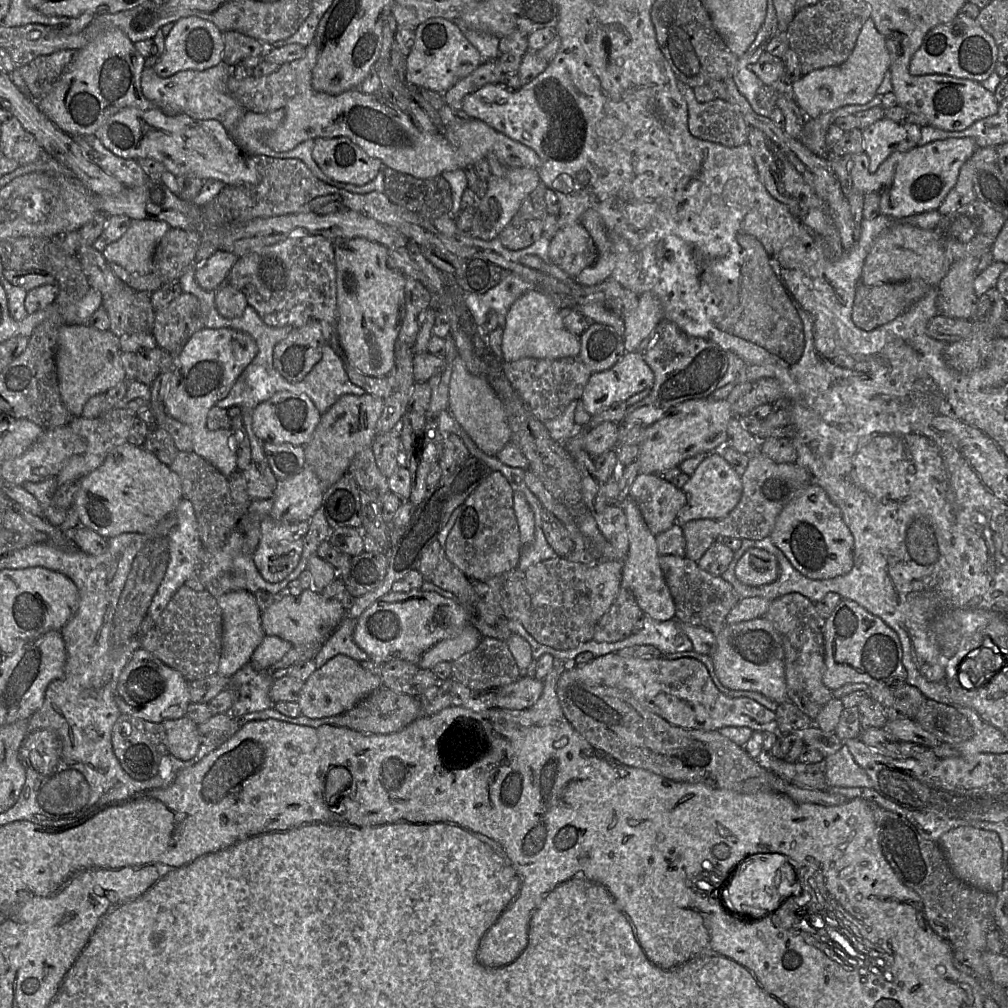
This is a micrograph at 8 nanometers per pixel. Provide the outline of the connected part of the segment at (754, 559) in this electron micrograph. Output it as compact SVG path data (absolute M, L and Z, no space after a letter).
M750 548L738 560L735 576L748 586L768 585L776 581L779 576L778 561L765 550Z

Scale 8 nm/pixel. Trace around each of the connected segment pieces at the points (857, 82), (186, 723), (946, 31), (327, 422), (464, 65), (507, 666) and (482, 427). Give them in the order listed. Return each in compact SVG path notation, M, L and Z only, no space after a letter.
M869 17L863 24L848 59L838 66L813 70L803 75L792 83L791 96L808 118L815 119L846 105L865 104L871 101L877 94L877 89L889 68L890 54L886 47L886 39Z
M186 716L165 720L161 724L169 754L182 761L192 759L201 745L197 725Z
M958 14L951 22L932 28L924 37L909 64L909 72L915 76L945 74L957 78L981 82L994 93L1001 77L994 71L998 64L998 49L994 38L974 18Z
M364 393L344 394L323 414L313 432L311 441L304 446L306 465L311 467L324 491L339 481L348 471L356 453L371 447L376 437L376 425L383 411L381 397Z
M433 17L414 30L415 39L405 60L405 82L409 86L444 94L481 64L479 51L469 42L455 21Z
M483 637L479 645L450 662L452 676L471 691L491 690L521 677L506 641Z
M460 356L452 362L448 411L477 447L496 456L511 441L510 427L502 402L484 376L471 374Z

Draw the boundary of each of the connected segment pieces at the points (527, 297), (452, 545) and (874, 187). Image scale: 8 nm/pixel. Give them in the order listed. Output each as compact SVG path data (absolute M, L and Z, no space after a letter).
M528 291L510 307L502 336L504 361L512 362L528 357L538 359L576 357L579 356L580 350L580 337L565 328L560 309L546 292Z
M494 471L453 511L456 517L442 546L443 556L469 580L487 582L518 567L522 545L513 492L507 478Z
M970 137L936 140L925 145L917 145L906 152L893 152L875 172L869 171L869 157L864 151L852 154L849 157L852 188L864 194L877 193L880 197L879 214L890 216L894 219L902 219L915 214L937 210L946 195L956 184L961 167L972 157L977 148L975 141Z

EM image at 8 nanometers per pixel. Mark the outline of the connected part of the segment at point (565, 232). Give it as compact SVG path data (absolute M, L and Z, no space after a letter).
M580 224L559 229L551 239L548 258L571 278L594 264L598 251L587 230Z

